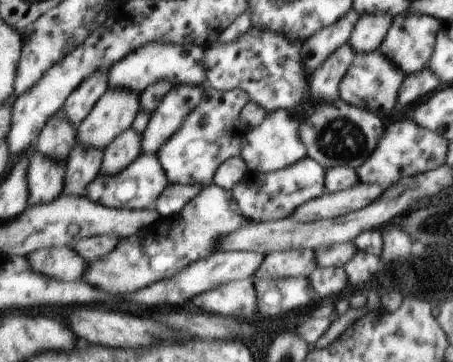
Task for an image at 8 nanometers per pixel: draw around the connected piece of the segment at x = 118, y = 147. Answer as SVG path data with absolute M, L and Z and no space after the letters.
M132 127L123 131L104 152L103 165L100 173L105 175L117 175L125 167L129 167L143 149L144 133L137 132Z

